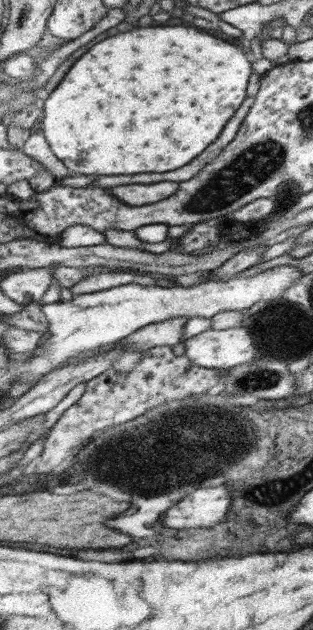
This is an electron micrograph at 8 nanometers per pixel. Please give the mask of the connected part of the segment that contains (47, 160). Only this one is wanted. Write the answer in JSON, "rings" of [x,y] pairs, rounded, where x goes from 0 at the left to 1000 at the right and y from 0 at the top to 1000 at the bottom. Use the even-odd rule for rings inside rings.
{"rings":[[[128,206],[105,208],[61,238],[70,240],[80,248],[125,256],[125,260],[131,260],[176,286],[201,284],[227,278],[208,263],[201,263],[201,259],[169,248],[169,241],[157,237],[153,227]]]}

